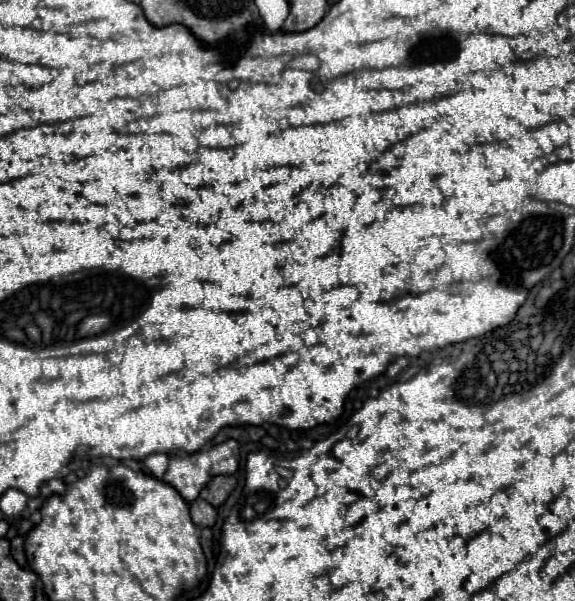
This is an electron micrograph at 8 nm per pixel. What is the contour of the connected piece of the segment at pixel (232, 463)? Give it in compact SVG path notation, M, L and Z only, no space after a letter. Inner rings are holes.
M227 440L209 450L195 454L173 456L171 464L163 476L163 482L171 484L185 502L195 502L203 486L213 476L229 476L239 466L239 444Z

